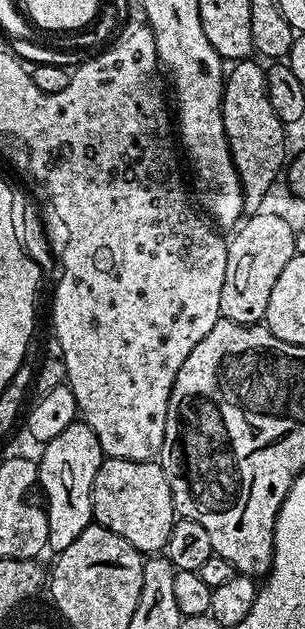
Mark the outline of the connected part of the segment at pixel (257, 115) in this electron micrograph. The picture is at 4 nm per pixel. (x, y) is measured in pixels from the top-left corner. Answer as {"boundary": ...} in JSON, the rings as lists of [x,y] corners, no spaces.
{"boundary":[[[255,59],[237,60],[231,65],[224,81],[224,101],[220,103],[220,113],[224,119],[224,129],[228,139],[228,149],[244,191],[244,211],[255,214],[265,207],[264,199],[276,179],[281,179],[286,168],[286,153],[284,151],[285,123],[274,114],[274,106],[270,106],[268,97],[268,73],[263,63],[255,64]]]}

